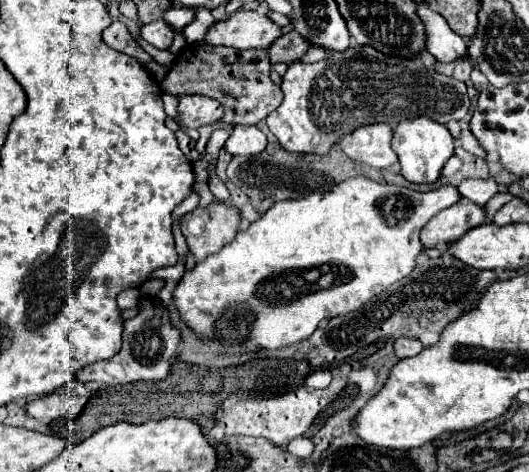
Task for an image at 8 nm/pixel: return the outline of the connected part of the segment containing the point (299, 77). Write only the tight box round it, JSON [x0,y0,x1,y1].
[266,46,470,154]

